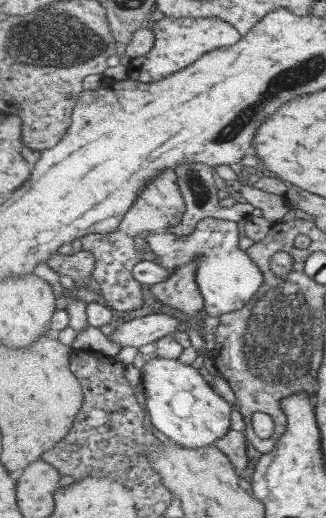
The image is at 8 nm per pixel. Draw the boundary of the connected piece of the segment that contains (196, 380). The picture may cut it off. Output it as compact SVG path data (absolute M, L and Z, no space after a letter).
M156 357L140 370L146 389L148 418L155 428L183 448L204 449L224 439L233 428L234 406L226 402L206 378L178 359Z

